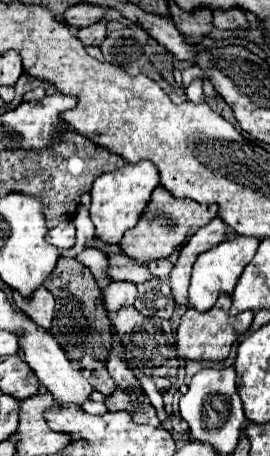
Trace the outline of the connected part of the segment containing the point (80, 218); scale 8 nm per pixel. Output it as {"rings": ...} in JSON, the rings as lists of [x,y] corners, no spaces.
{"rings":[[[78,207],[73,223],[76,228],[76,244],[70,250],[60,250],[59,256],[74,258],[85,249],[84,245],[87,241],[96,239],[95,227],[86,208]]]}

